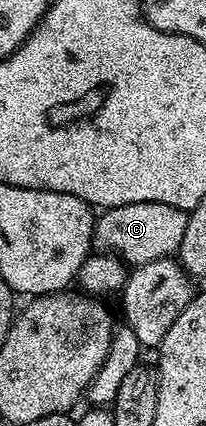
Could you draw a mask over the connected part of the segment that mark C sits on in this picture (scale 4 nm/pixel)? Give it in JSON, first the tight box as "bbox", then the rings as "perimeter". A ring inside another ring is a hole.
{"bbox":[92,202,189,267],"perimeter":[[[141,202],[112,206],[97,215],[92,246],[98,252],[117,252],[131,267],[143,266],[152,260],[177,255],[189,219],[187,211],[172,208],[172,204]]]}

